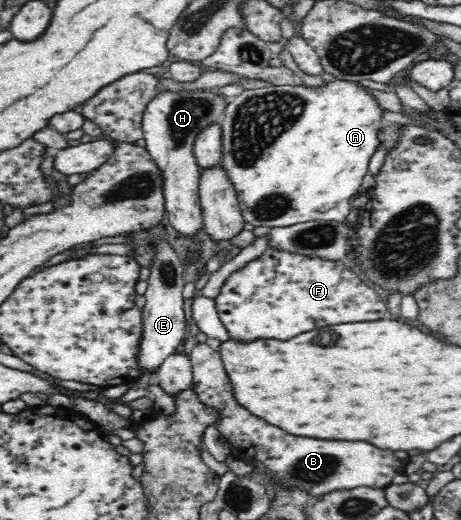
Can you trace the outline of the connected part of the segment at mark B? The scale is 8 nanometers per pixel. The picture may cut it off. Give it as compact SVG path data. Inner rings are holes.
M196 343L190 353L192 363L192 391L208 409L216 411L214 426L227 443L230 453L252 463L251 477L272 488L303 490L309 497L325 497L328 493L355 489L361 486L383 489L395 475L404 472L407 453L377 449L367 441L315 441L311 437L295 437L287 431L267 425L261 417L243 409L233 395L229 375L225 371L220 352L205 343Z

